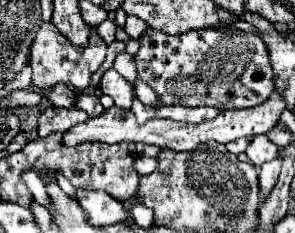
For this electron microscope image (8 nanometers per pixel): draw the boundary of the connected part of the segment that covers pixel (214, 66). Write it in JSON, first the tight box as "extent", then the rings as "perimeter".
{"extent":[135,27,273,109],"perimeter":[[[147,27],[145,33],[139,37],[139,43],[141,47],[135,55],[137,77],[157,93],[155,107],[211,105],[219,109],[241,109],[261,105],[273,93],[271,59],[267,57],[267,47],[263,45],[263,39],[255,33],[245,33],[239,29],[199,29],[183,35],[167,35],[163,31]]]}

